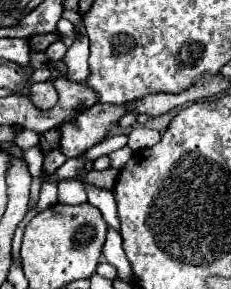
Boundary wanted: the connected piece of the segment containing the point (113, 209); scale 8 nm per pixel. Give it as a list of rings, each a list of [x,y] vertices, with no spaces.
[[[85,185],[87,195],[89,195],[89,203],[93,207],[97,207],[103,215],[103,219],[107,221],[107,225],[111,225],[113,229],[119,229],[119,217],[117,217],[117,203],[111,191],[103,191],[97,189],[93,185]]]

